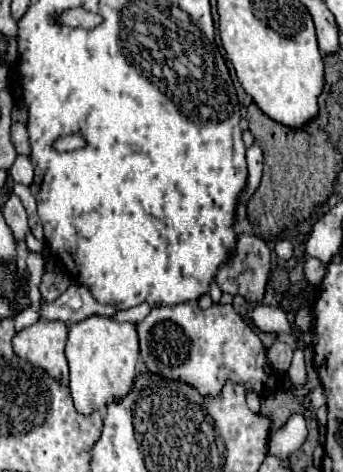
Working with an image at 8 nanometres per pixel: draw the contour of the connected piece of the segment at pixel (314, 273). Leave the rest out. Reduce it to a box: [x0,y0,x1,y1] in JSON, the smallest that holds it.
[306,257,326,285]

